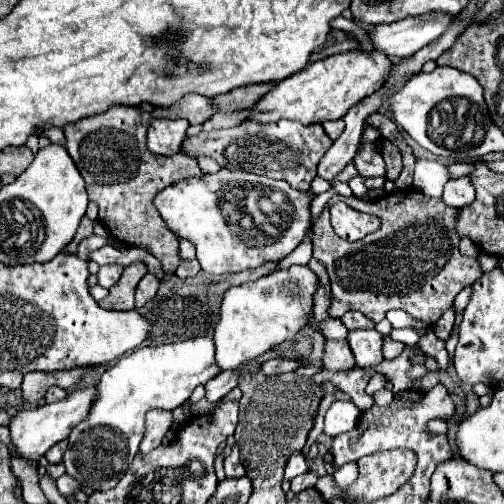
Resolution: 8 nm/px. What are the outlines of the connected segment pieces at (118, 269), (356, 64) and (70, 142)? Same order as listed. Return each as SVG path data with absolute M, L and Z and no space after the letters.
M107 264L107 266L101 266L99 272L97 272L97 280L103 288L111 288L117 284L117 280L121 278L123 274L123 266L119 264Z
M345 52L335 54L325 60L317 60L307 64L301 72L291 74L289 78L277 82L263 100L255 102L255 106L239 110L247 112L251 120L259 120L271 124L275 120L297 120L301 124L323 124L327 120L339 120L347 114L347 110L373 94L379 84L389 76L391 60L383 56L383 52Z
M199 94L185 96L179 104L169 108L155 108L153 112L143 112L137 106L127 108L109 108L99 116L87 116L87 120L79 120L79 124L67 124L65 130L65 146L75 160L79 172L87 182L89 200L99 206L99 218L105 222L109 234L115 240L131 246L147 248L151 254L161 262L165 272L175 272L181 264L179 258L179 238L163 224L159 210L153 204L153 198L167 186L187 180L187 178L201 178L205 172L199 164L183 154L175 156L155 156L147 148L147 126L151 118L177 118L203 124L215 114L215 106L211 98L203 98Z

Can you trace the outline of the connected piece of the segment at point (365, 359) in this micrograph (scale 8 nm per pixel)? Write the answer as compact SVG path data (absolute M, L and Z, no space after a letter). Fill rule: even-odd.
M351 330L349 346L359 368L373 368L383 362L383 334L377 330Z

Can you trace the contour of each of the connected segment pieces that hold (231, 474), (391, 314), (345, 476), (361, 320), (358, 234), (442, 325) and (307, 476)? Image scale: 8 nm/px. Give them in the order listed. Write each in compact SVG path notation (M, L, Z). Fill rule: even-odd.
M233 446L231 448L231 456L225 458L225 474L227 478L237 478L237 476L245 476L245 468L239 460L239 448Z
M400 309L388 311L386 318L394 329L410 328L412 326L424 329L427 329L428 327L426 324L423 324L423 322L415 320L411 315L407 314L407 312Z
M330 452L325 455L325 462L330 463L333 467L333 477L339 488L347 488L350 483L358 478L359 473L357 463L348 463L341 467L335 466L334 464L331 464L333 463L333 459Z
M349 310L341 316L341 322L351 330L351 328L373 328L375 322L373 320L367 320L367 316L363 316L361 312L355 312L355 310Z
M344 202L333 204L330 207L330 215L331 224L336 234L349 242L361 240L363 236L367 236L379 228L377 216L357 212Z
M453 307L444 312L443 316L433 325L434 334L441 340L447 340L452 332L456 314Z
M305 472L305 474L299 474L291 480L291 490L297 494L297 492L303 492L307 488L313 488L317 482L317 474L315 472Z

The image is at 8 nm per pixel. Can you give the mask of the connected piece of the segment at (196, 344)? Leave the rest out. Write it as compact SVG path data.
M199 336L175 344L139 348L125 354L115 366L103 372L97 388L99 396L81 424L69 436L69 448L63 456L67 474L93 490L111 490L125 476L131 460L139 452L145 432L145 412L151 408L173 410L189 400L197 384L207 384L219 374L215 364L213 340Z

